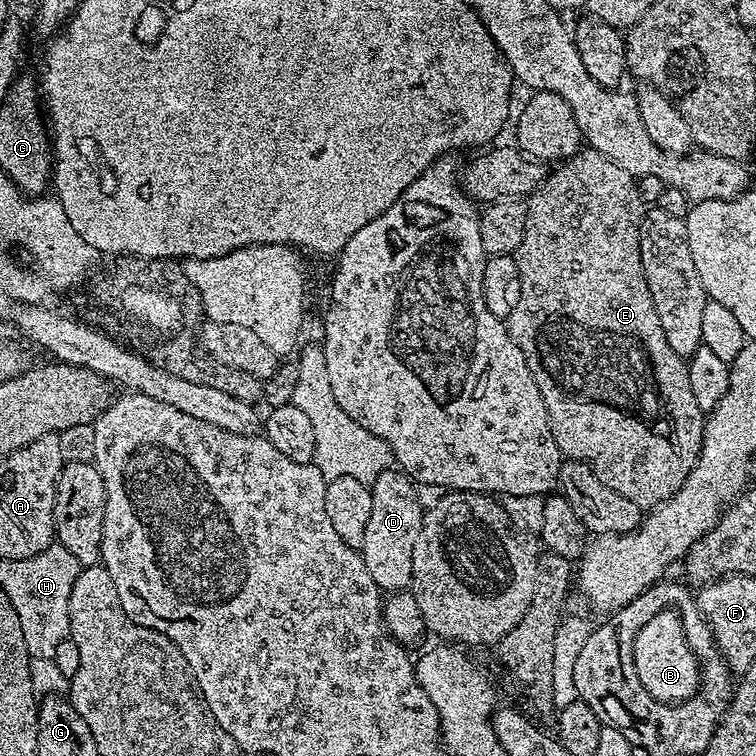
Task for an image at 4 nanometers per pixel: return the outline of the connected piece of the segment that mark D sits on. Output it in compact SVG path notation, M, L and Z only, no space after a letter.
M403 471L383 472L370 487L370 522L366 522L366 538L359 551L376 585L385 593L400 594L412 583L414 542L418 542L418 530L422 530L426 508L420 505L417 485Z

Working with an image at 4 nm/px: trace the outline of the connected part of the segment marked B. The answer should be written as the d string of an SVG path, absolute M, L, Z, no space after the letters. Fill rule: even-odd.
M666 609L645 621L632 639L635 670L642 688L659 703L678 704L697 693L701 680L698 658L691 652L682 626L682 618L673 610Z

